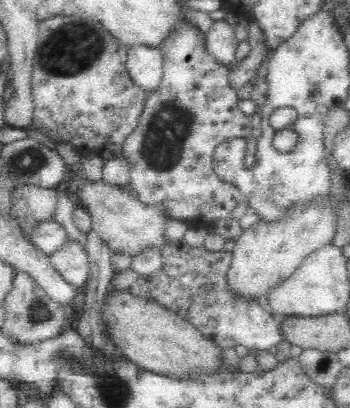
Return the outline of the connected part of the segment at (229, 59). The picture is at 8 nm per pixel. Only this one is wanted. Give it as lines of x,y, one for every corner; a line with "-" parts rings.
225,19
214,21
207,32
206,48
220,65
228,66
236,62
236,50
240,41
234,33
234,26

